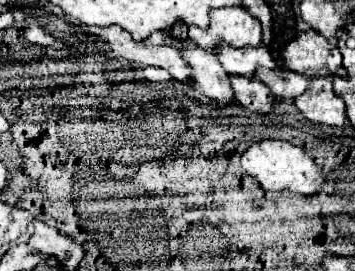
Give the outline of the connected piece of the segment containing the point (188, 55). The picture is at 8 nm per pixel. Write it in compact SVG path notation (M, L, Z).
M180 48L182 58L190 64L192 76L190 80L202 90L204 96L214 98L222 104L230 104L234 100L234 92L228 82L228 74L218 62L218 58L212 52L206 52L204 48Z

